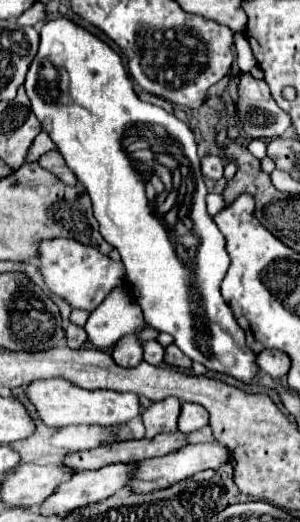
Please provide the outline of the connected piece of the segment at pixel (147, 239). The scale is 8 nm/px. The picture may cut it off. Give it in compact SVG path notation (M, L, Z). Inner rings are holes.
M56 18L52 22L46 22L40 32L40 50L34 58L34 62L28 68L26 82L24 82L26 94L32 102L32 110L36 118L40 120L40 126L46 134L50 134L52 142L56 144L58 152L66 160L66 166L74 172L80 184L84 184L86 192L90 194L94 218L100 224L100 234L104 240L114 246L122 262L126 266L126 280L130 288L134 290L138 304L144 312L144 320L148 326L156 328L158 332L166 332L174 338L174 344L194 362L204 364L212 372L228 374L244 384L256 384L260 376L260 368L256 364L256 352L246 346L246 334L236 322L232 310L226 306L222 294L220 294L220 282L230 266L230 258L226 254L226 238L218 230L212 216L206 212L206 184L200 172L200 158L196 154L196 136L192 128L178 120L174 114L142 102L132 86L132 80L128 72L122 66L122 58L102 40L92 36L88 30L76 26L68 18ZM134 122L150 122L160 124L166 128L166 132L180 142L186 158L190 160L190 168L194 172L196 192L194 192L194 204L192 204L192 224L194 230L190 230L190 236L194 240L194 248L186 248L184 244L170 238L170 232L166 224L152 212L152 206L144 194L144 180L140 174L132 168L126 152L122 150L122 136L124 130ZM222 354L234 354L236 366L224 368L220 364Z

